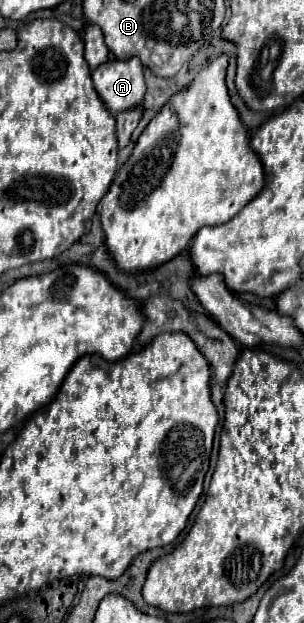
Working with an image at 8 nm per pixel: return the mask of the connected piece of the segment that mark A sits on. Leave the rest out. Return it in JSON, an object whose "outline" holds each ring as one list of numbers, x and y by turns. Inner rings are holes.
{"outline":[[136,57,128,61,116,59,100,65,92,71,92,81,104,107,112,115,140,107,144,101,144,67]]}

